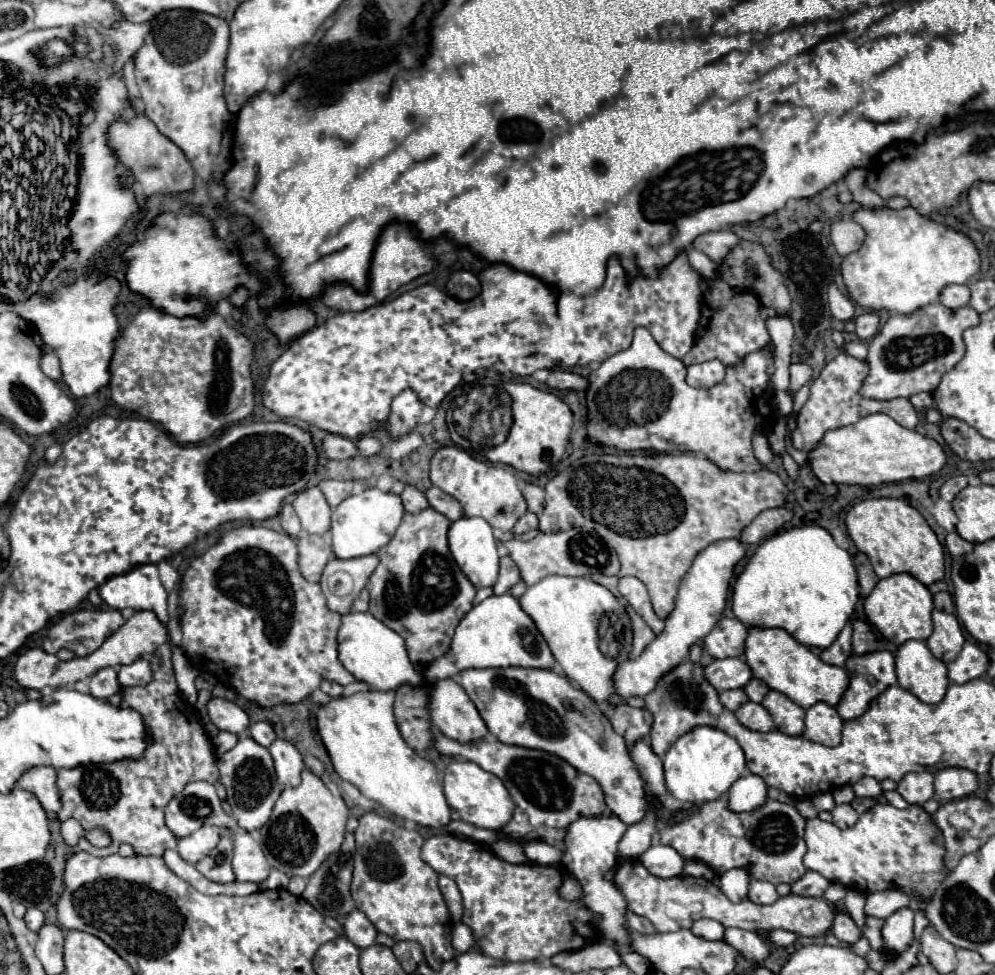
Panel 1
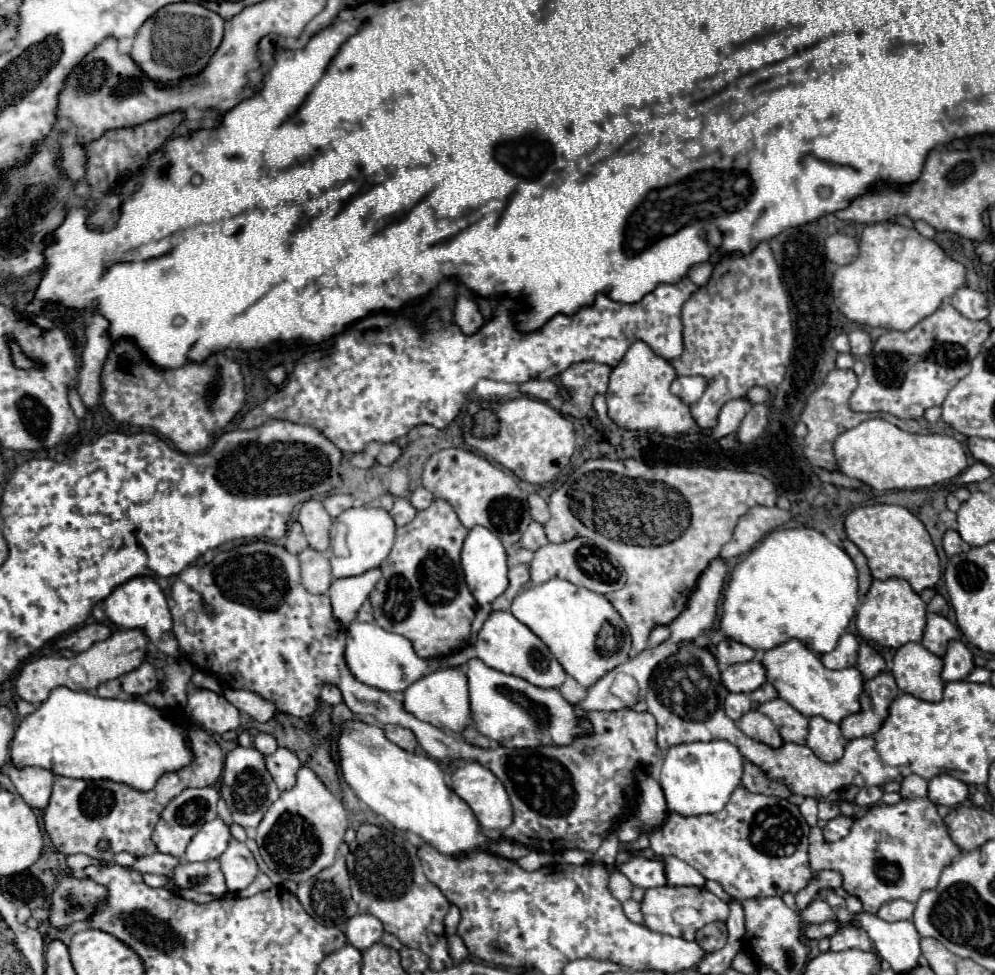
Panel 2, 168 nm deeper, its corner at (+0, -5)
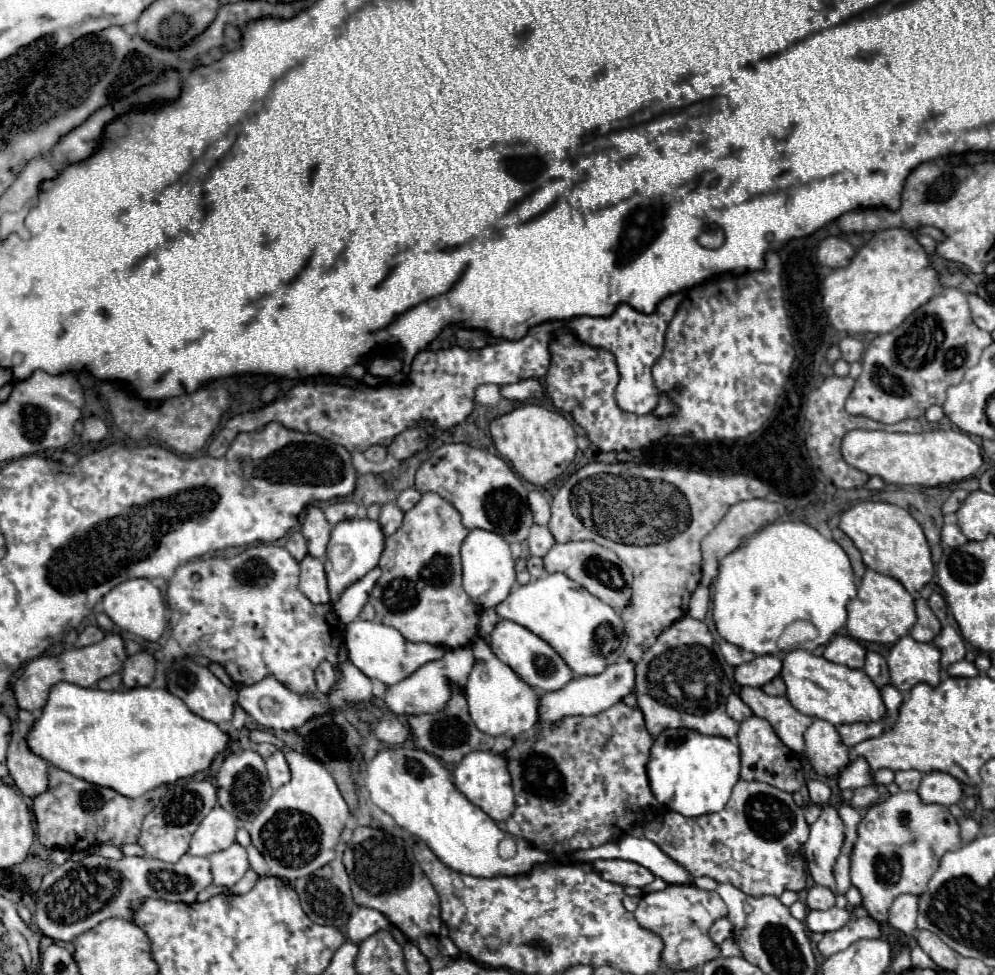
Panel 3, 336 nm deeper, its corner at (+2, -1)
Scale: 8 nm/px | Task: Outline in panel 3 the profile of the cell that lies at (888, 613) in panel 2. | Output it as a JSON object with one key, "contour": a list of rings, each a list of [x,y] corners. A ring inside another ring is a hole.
{"contour":[[[866,569],[858,585],[858,595],[848,603],[846,609],[848,609],[848,621],[846,621],[848,635],[856,641],[870,641],[882,645],[896,643],[900,637],[908,635],[916,619],[914,597],[902,587],[902,583],[872,569]]]}

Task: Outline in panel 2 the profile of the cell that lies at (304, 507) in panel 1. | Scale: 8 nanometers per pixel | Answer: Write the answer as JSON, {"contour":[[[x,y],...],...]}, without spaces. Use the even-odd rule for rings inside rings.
{"contour":[[[310,499],[310,501],[302,503],[300,511],[298,511],[298,521],[304,529],[304,535],[310,543],[310,547],[316,549],[316,551],[328,551],[328,547],[330,547],[328,531],[330,531],[332,519],[324,511],[322,501],[320,499]]]}

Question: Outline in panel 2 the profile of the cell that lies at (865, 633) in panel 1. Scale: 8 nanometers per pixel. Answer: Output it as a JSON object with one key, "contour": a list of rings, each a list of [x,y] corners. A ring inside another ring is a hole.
{"contour":[[[860,643],[856,667],[864,675],[864,679],[872,679],[872,675],[878,675],[880,671],[886,669],[884,659],[876,653],[876,649],[870,643]]]}

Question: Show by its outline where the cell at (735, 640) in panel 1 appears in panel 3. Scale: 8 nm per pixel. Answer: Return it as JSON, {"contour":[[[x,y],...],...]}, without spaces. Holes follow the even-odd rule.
{"contour":[[[722,641],[720,649],[722,649],[722,655],[724,655],[726,663],[732,665],[732,667],[738,667],[738,665],[742,665],[742,663],[748,663],[748,661],[752,661],[752,659],[756,657],[754,653],[742,651],[740,647],[734,647],[732,643],[726,643],[726,641]]]}

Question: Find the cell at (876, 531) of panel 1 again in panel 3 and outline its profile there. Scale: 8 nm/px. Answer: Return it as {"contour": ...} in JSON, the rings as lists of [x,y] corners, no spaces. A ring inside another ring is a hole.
{"contour":[[[864,501],[858,505],[852,505],[848,511],[842,513],[840,529],[854,541],[856,549],[862,553],[864,565],[894,577],[900,581],[908,593],[918,593],[934,575],[932,559],[930,559],[930,547],[922,533],[922,527],[918,521],[902,507],[890,505],[890,503],[874,503]]]}

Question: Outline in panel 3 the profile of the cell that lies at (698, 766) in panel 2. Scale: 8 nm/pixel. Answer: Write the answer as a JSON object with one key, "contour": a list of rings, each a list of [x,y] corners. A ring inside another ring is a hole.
{"contour":[[[666,729],[658,737],[654,737],[654,743],[650,747],[650,759],[646,763],[646,773],[650,781],[650,789],[656,797],[656,801],[670,811],[676,811],[686,817],[700,817],[706,813],[722,811],[724,805],[730,799],[732,787],[740,779],[740,749],[736,743],[732,743],[726,737],[710,737],[702,735],[692,729]]]}

